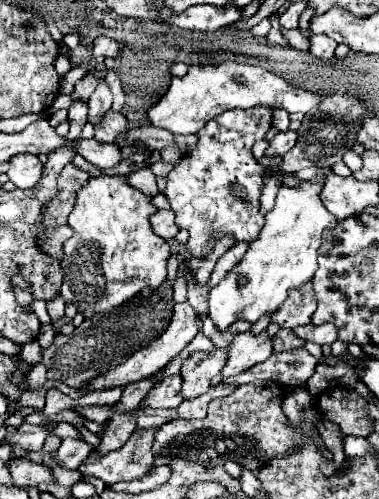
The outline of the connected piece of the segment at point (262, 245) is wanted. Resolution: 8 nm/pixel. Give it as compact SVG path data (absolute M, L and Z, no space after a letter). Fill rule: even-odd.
M324 171L318 173L314 181L304 181L294 189L280 187L274 209L266 213L260 237L250 243L244 257L226 273L226 277L210 289L210 319L218 331L228 331L238 319L256 323L262 315L278 311L288 299L288 291L300 289L304 283L312 281L318 267L318 249L324 229L334 229L332 213L328 213L320 201L322 175ZM242 277L246 279L244 285L240 285Z

